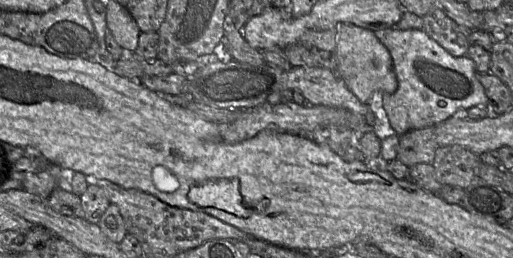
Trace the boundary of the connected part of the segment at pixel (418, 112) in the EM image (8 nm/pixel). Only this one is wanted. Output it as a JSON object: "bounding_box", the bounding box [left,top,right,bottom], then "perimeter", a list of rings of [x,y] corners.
{"bounding_box":[374,27,489,136],"perimeter":[[[390,27],[374,33],[388,49],[397,77],[397,90],[381,94],[390,126],[399,136],[413,129],[434,126],[452,117],[458,110],[474,106],[489,107],[484,87],[477,78],[475,64],[466,55],[451,55],[423,29]]]}

